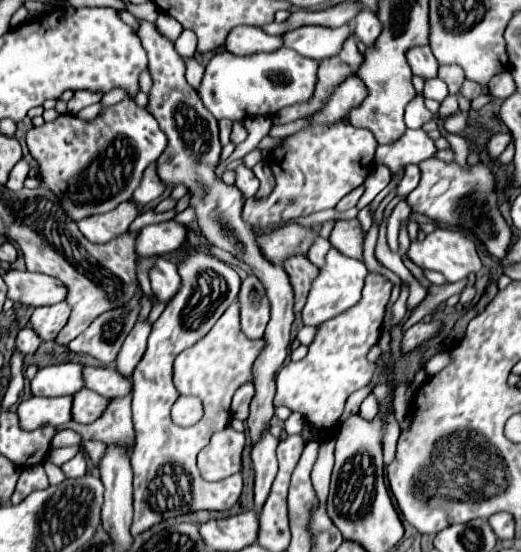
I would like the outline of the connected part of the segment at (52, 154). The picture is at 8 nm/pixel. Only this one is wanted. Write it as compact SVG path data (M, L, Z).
M126 98L104 108L90 122L72 114L62 114L54 122L34 126L26 132L26 144L32 158L38 162L42 184L60 198L60 206L64 206L68 218L80 222L88 216L110 212L130 200L140 186L144 170L164 152L166 138L156 118L146 108L136 106L134 100Z

